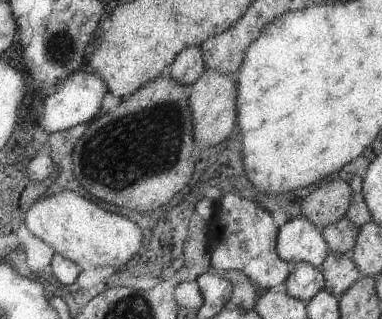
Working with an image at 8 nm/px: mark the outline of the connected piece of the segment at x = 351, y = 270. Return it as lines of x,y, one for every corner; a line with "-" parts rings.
328,250
319,268
324,277
323,288
337,299
345,289
361,276
347,253
337,254

